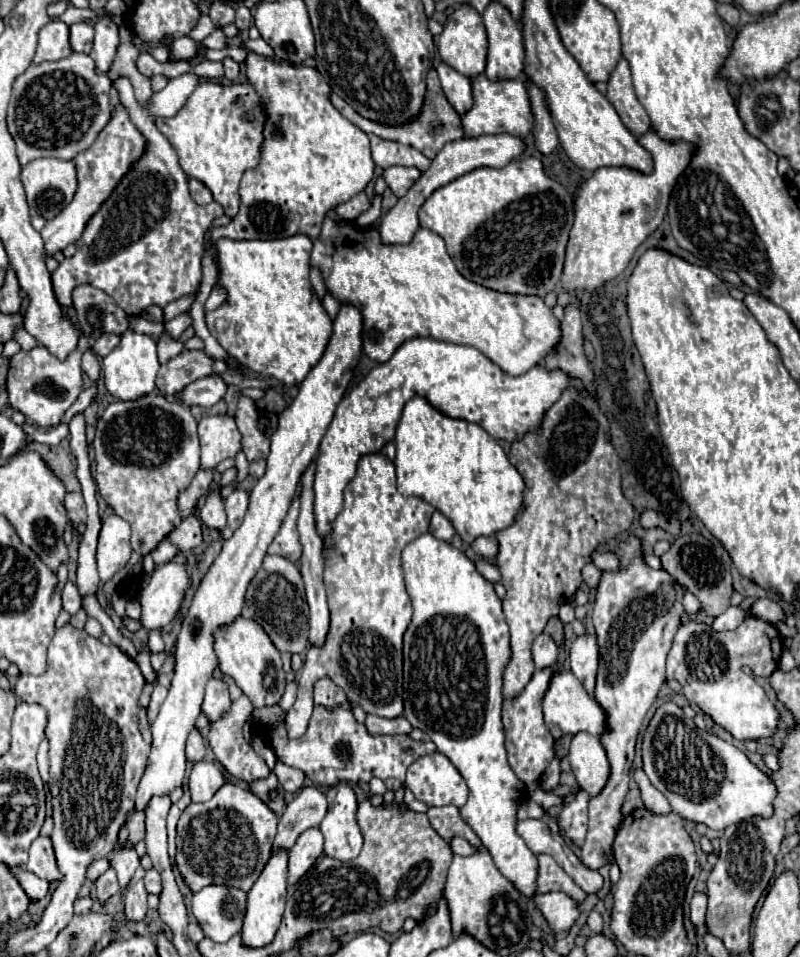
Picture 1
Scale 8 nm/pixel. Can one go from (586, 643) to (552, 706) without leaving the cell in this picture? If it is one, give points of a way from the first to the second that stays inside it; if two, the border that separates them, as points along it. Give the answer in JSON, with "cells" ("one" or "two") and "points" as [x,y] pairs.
{"cells":"two","points":[[570,670],[573,672],[573,675],[577,677],[577,679],[581,681],[581,683],[585,686],[585,689],[589,692],[589,695],[594,696]]}

